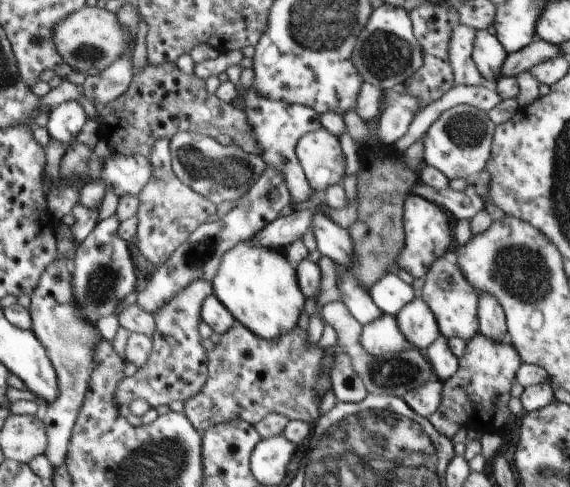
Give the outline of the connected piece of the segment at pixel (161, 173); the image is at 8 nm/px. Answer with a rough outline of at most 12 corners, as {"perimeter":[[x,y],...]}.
{"perimeter":[[154,142],[138,194],[140,253],[162,265],[216,204],[179,180]]}

